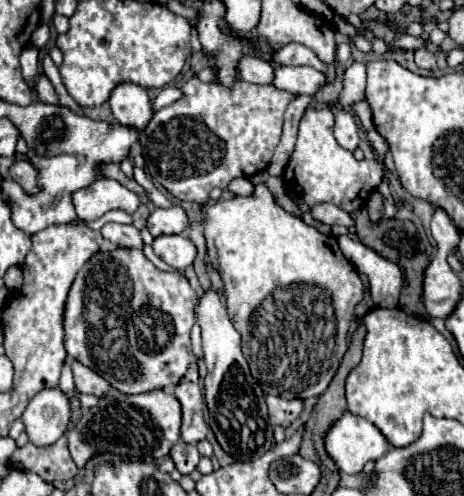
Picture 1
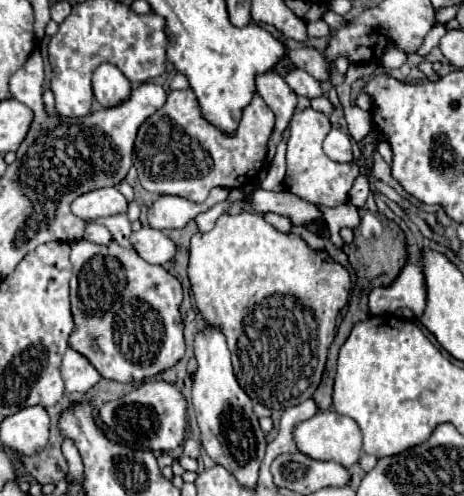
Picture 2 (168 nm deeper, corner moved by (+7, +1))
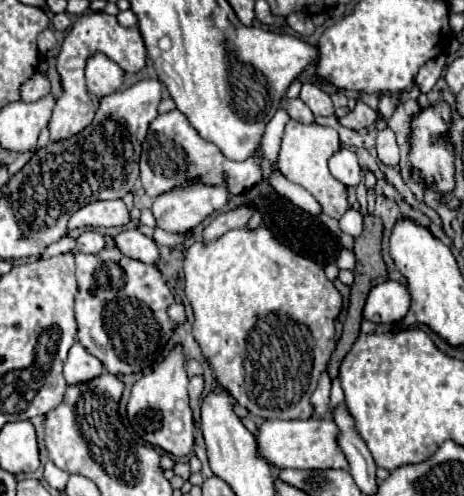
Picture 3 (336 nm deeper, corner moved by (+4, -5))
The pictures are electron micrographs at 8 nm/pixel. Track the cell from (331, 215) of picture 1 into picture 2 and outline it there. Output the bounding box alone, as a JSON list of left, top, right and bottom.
[249,188,321,224]

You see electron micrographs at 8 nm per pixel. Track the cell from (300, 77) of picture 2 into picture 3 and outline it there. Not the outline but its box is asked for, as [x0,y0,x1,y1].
[300,84,334,116]

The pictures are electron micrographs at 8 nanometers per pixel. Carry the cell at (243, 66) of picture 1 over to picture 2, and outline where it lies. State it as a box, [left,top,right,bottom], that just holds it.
[257,72,297,160]

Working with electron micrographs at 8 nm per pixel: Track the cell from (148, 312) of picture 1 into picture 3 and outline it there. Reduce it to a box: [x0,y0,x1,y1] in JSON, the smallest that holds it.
[76,246,174,374]

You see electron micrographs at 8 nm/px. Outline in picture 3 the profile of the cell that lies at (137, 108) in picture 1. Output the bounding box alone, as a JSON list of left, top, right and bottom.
[86,54,124,98]

